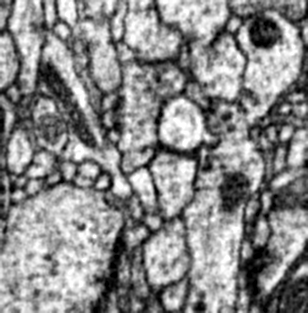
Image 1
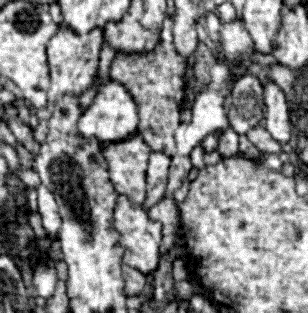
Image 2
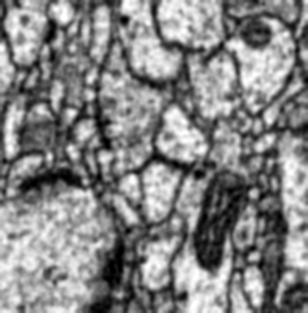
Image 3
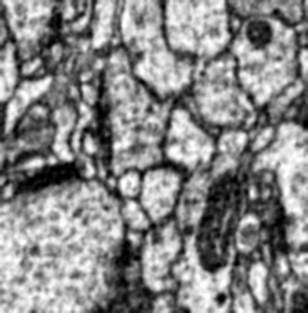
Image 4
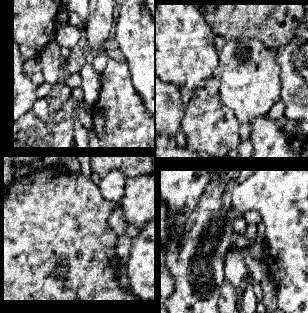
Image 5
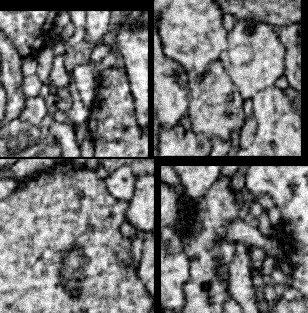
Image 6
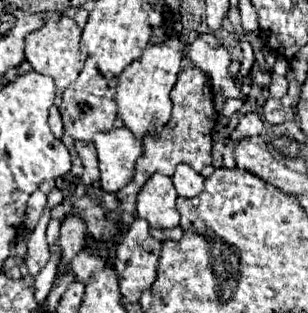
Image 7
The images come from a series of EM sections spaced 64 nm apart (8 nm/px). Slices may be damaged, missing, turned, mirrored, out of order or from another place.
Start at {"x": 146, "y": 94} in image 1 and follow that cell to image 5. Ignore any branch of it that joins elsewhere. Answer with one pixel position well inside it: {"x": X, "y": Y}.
{"x": 132, "y": 140}

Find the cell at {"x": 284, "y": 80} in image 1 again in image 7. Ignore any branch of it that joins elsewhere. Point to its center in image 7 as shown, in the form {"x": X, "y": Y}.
{"x": 53, "y": 52}

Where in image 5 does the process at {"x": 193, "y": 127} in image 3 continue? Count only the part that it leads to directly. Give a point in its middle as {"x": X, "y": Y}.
{"x": 180, "y": 182}

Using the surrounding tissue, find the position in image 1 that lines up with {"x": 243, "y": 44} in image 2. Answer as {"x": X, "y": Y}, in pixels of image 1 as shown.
{"x": 48, "y": 68}

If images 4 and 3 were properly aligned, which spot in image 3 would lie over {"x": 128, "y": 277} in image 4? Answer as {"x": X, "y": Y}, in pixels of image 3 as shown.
{"x": 123, "y": 278}

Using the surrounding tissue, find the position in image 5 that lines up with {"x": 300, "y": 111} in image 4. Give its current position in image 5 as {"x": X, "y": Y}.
{"x": 285, "y": 132}

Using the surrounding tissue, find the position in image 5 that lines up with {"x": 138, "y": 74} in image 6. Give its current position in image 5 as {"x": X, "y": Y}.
{"x": 142, "y": 70}

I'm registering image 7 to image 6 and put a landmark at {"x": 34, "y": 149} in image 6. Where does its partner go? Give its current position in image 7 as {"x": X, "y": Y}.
{"x": 268, "y": 149}

